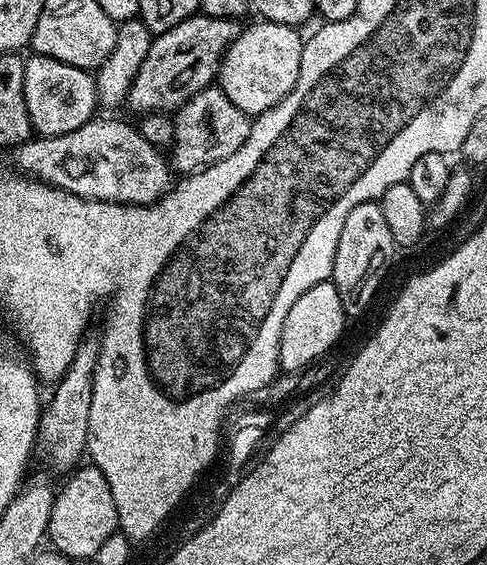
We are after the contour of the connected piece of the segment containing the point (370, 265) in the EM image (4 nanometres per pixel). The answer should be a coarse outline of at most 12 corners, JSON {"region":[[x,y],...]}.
{"region":[[381,202],[344,220],[330,273],[347,316],[365,313],[396,244]]}

